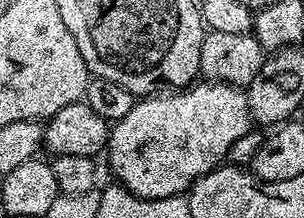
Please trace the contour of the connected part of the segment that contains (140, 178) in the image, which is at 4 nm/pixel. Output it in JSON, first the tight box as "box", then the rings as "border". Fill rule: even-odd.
{"box":[106,80,253,198],"border":[[[200,80],[179,92],[137,100],[134,108],[111,127],[106,159],[116,177],[113,179],[136,198],[179,198],[187,195],[202,175],[221,165],[253,126],[248,95],[243,89]]]}

